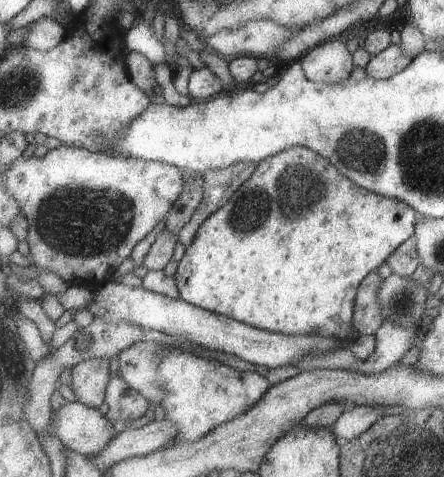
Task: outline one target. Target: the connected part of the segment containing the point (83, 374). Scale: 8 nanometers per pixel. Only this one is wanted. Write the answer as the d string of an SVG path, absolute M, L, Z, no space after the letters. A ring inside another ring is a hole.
M88 359L73 368L74 392L78 401L95 409L100 408L105 401L105 392L111 377L110 359Z

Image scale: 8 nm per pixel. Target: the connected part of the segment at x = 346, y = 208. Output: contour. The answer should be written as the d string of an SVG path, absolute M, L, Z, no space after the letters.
M293 146L281 150L257 164L253 175L240 188L236 189L236 192L226 201L224 206L216 209L216 212L204 220L195 239L184 248L184 256L179 260L174 276L180 299L207 311L233 318L238 322L271 333L320 335L321 337L338 339L342 343L346 343L345 346L350 346L360 335L353 325L353 310L360 283L370 272L376 271L381 264L384 264L395 248L398 248L400 244L415 234L416 215L417 212L409 204L374 194L374 191L358 186L352 180L348 180L346 176L340 176L338 169L328 159L308 147Z

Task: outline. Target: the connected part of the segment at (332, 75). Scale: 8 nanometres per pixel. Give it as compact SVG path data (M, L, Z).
M334 38L312 47L300 58L300 62L306 78L315 83L342 82L355 68L353 56L345 43Z

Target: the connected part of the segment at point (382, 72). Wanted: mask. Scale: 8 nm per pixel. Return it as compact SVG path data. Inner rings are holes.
M390 45L382 52L370 57L365 64L367 76L376 80L392 78L402 72L410 63L411 58L398 45Z

